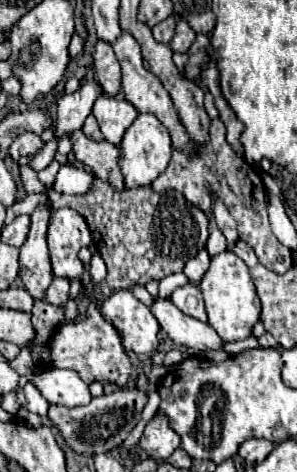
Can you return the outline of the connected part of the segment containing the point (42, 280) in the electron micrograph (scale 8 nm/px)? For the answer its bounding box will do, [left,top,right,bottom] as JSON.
[19,203,53,301]

